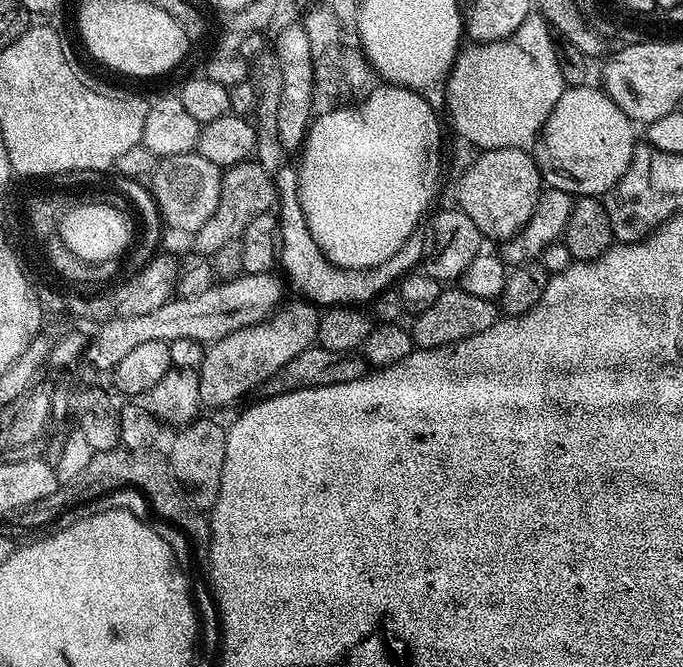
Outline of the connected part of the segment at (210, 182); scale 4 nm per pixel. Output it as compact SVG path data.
M199 152L174 154L161 159L160 165L150 177L150 191L156 200L161 221L176 232L195 234L218 210L218 198L222 194L222 170L202 158Z

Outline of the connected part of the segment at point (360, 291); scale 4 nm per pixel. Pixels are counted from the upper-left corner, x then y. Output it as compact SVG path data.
M295 167L275 169L274 179L278 197L278 264L279 267L284 267L283 275L291 291L293 288L294 291L301 292L304 295L301 297L307 303L323 306L325 309L371 305L387 288L403 280L421 263L416 256L408 256L408 252L404 252L404 256L391 254L386 261L369 268L343 268L335 265L319 248L308 229L302 202L299 200L297 169Z

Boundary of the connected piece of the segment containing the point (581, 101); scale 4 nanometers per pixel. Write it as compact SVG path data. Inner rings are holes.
M600 86L565 87L562 98L550 110L550 118L540 127L540 134L534 145L534 159L540 171L541 181L547 187L568 192L573 198L584 196L603 197L626 174L634 158L638 143L637 125L608 97Z

